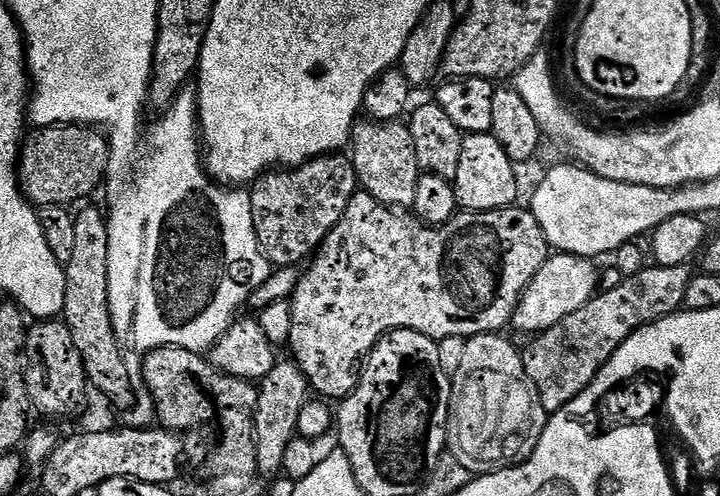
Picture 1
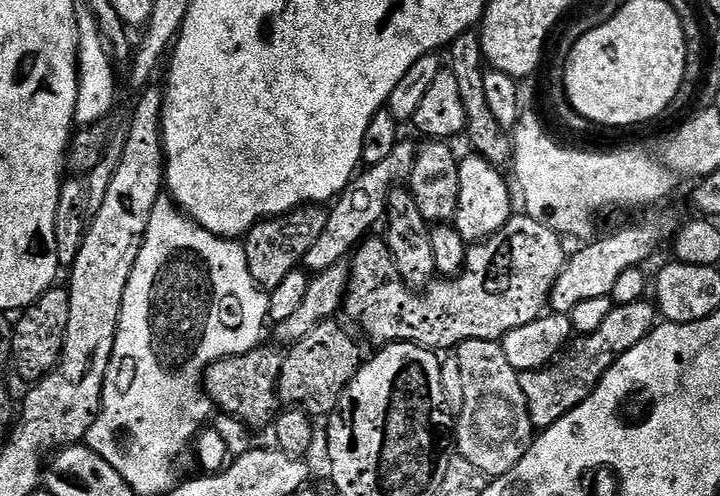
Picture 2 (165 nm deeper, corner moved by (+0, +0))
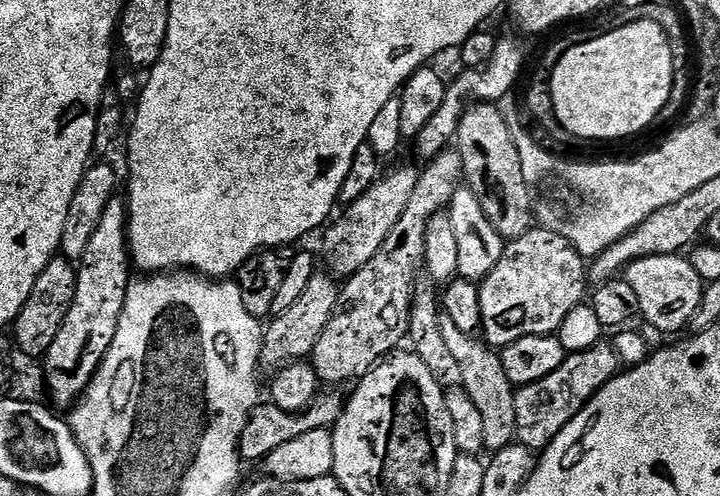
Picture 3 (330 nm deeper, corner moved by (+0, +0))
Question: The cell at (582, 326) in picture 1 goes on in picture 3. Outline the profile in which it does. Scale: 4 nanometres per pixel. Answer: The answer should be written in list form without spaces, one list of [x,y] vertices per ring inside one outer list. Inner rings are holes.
[[[607,342],[593,348],[571,353],[554,370],[538,382],[521,384],[515,389],[514,418],[516,419],[516,440],[533,450],[543,450],[562,434],[568,423],[592,401],[594,394],[606,386],[621,371],[622,363],[617,349]]]

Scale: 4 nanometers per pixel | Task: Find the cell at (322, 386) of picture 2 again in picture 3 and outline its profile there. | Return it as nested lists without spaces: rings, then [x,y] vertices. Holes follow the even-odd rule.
[[[456,150],[439,152],[433,160],[423,165],[418,186],[414,186],[414,194],[410,194],[410,202],[406,202],[406,210],[402,218],[390,230],[390,238],[382,242],[382,250],[362,266],[352,276],[347,277],[346,283],[341,287],[338,306],[335,314],[330,318],[326,330],[322,330],[322,338],[318,338],[318,346],[314,346],[310,363],[316,372],[317,381],[324,386],[340,386],[347,380],[359,381],[370,369],[376,367],[381,360],[387,360],[405,343],[408,334],[408,319],[412,309],[412,296],[416,292],[418,269],[424,263],[426,250],[426,228],[435,215],[443,213],[448,203],[454,198],[457,188],[461,187],[463,177],[462,158]]]

